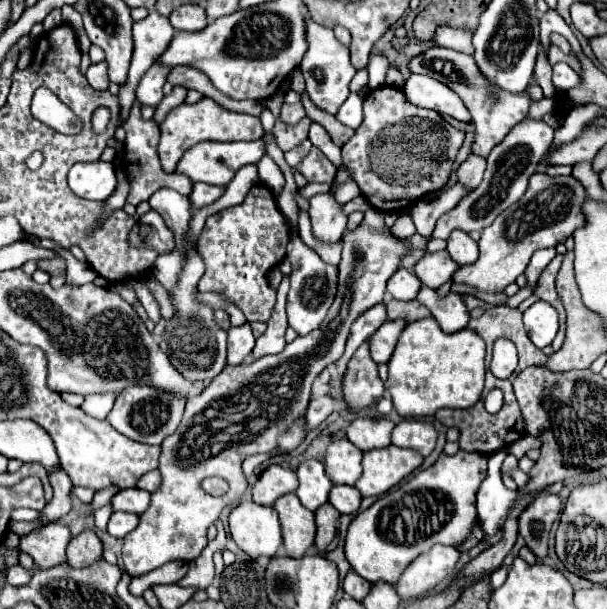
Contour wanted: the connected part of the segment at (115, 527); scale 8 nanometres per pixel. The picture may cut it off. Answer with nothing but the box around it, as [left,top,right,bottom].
[107,512,139,538]

